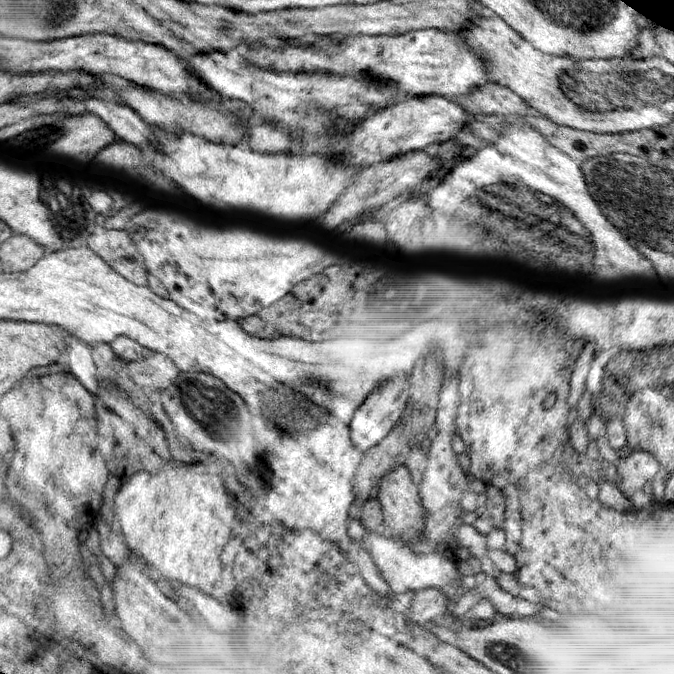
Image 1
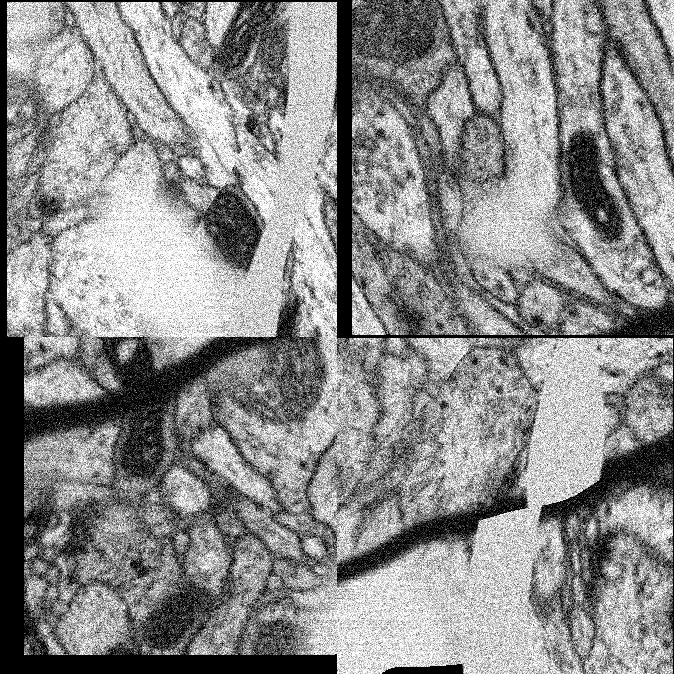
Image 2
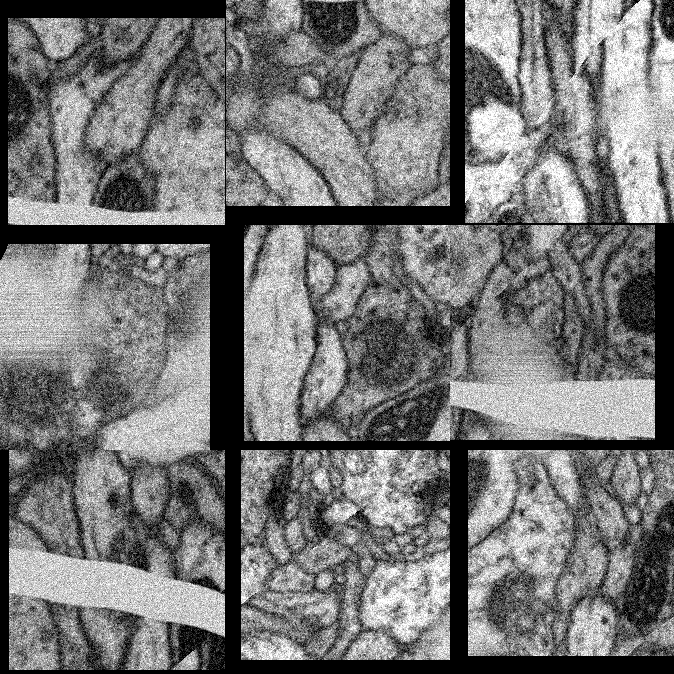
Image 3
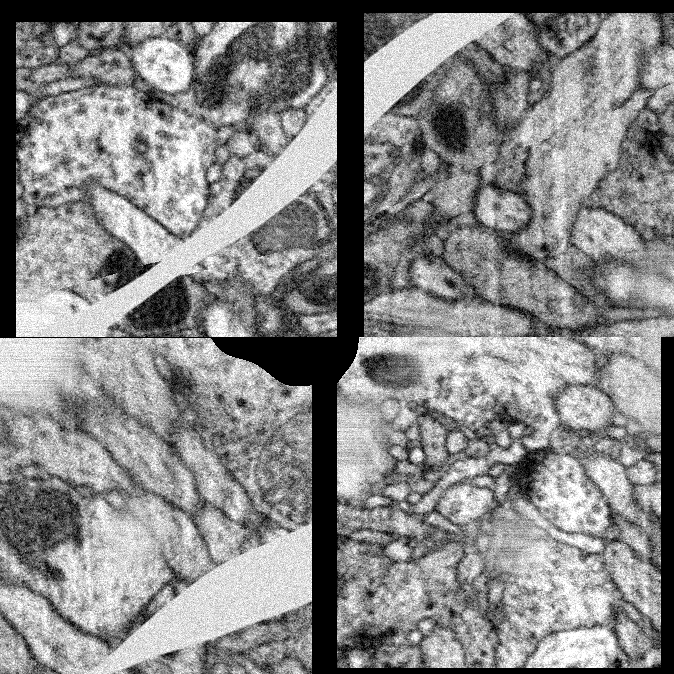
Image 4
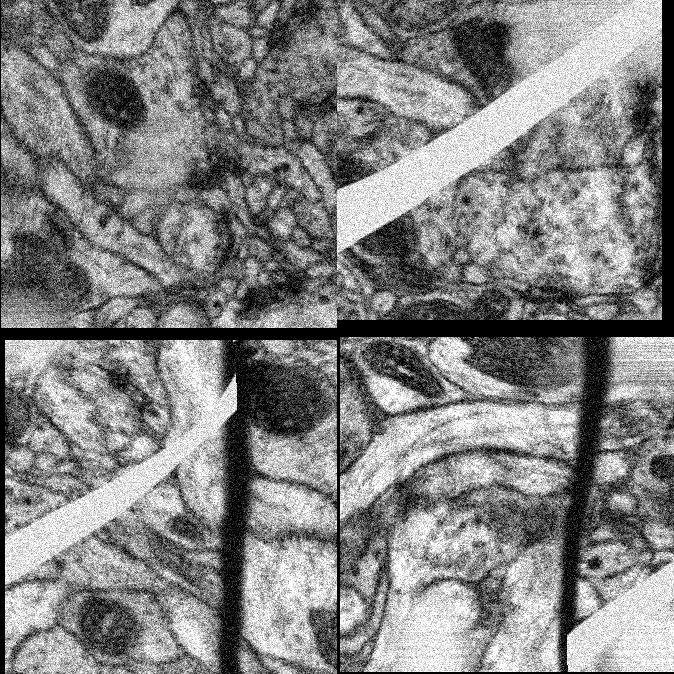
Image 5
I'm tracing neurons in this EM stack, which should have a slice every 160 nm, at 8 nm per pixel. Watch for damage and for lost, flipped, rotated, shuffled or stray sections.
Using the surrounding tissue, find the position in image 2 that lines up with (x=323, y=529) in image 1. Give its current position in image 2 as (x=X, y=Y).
(x=524, y=392)

